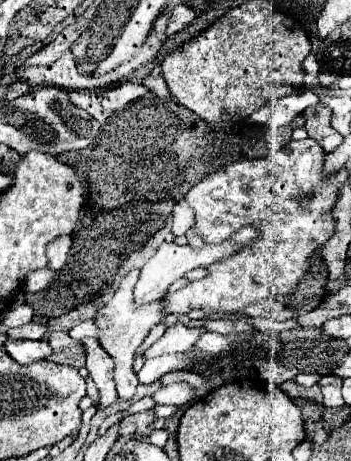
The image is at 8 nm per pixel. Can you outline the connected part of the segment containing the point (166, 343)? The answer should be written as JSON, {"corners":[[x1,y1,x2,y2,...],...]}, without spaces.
{"corners":[[173,325,173,327,169,327,165,331,165,335,155,345,151,345,143,353,143,359,157,357,157,355,163,355,163,353,187,351,189,347,193,347,193,343,199,339,199,335,203,335,203,329,185,327,185,325]]}

